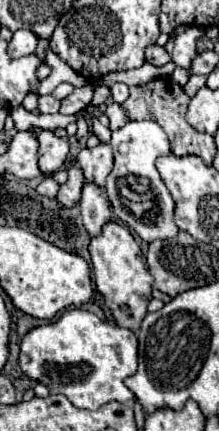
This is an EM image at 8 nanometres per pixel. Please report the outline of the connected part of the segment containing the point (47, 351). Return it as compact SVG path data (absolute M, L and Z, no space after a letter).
M81 308L65 312L55 322L33 328L21 342L19 364L29 378L43 382L51 394L65 394L77 408L83 410L99 410L103 404L113 400L135 400L135 394L125 386L123 380L137 372L137 336L129 328L107 324L99 316Z

